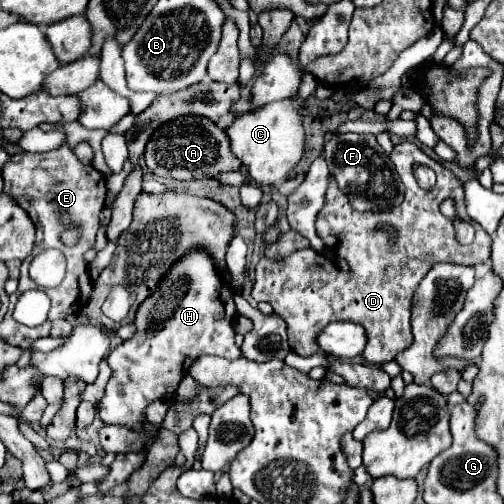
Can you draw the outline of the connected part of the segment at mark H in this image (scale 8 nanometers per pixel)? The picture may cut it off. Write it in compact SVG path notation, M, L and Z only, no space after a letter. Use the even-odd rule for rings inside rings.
M194 248L168 270L158 288L136 310L136 332L108 356L112 376L104 398L98 402L98 416L104 424L140 430L146 422L146 408L160 398L172 398L190 366L200 356L240 358L234 342L234 290L218 274L212 254ZM176 290L176 292L172 292Z

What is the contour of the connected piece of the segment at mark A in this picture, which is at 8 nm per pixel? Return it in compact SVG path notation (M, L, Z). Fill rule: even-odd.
M180 116L158 126L146 144L144 162L154 174L174 180L210 178L218 172L240 168L240 160L232 154L226 132L204 116Z

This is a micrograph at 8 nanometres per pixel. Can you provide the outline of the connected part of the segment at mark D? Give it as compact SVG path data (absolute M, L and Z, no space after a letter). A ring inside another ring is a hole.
M402 142L394 146L390 160L394 162L396 172L406 186L406 194L404 202L398 208L384 214L354 210L348 202L348 196L340 192L334 178L330 178L328 204L324 206L320 218L316 220L316 234L322 238L322 242L330 242L334 254L338 254L348 262L350 266L348 274L338 270L330 260L314 249L306 248L294 252L282 262L272 262L268 258L262 258L254 268L254 288L252 288L252 298L256 302L268 302L274 308L274 312L286 322L290 348L300 356L310 356L316 352L316 334L330 322L346 320L364 326L368 342L362 356L370 364L346 364L338 362L332 356L328 356L328 362L330 370L344 376L348 384L374 392L384 392L390 386L390 376L386 376L386 372L382 372L378 366L372 364L394 360L396 354L406 350L414 340L410 328L410 306L412 306L410 300L424 274L438 262L468 264L468 266L484 262L490 258L490 244L492 244L492 238L478 226L474 244L462 246L454 238L452 218L446 218L440 212L442 200L446 198L454 200L458 220L468 220L468 222L472 220L464 210L464 200L460 200L460 196L464 194L464 190L460 190L460 180L450 170L446 170L440 162L426 156L412 142ZM418 164L424 164L436 172L438 182L432 190L422 190L418 186L412 172L414 166ZM376 222L390 222L396 226L400 236L394 246L388 244L388 236L384 232L376 230Z

